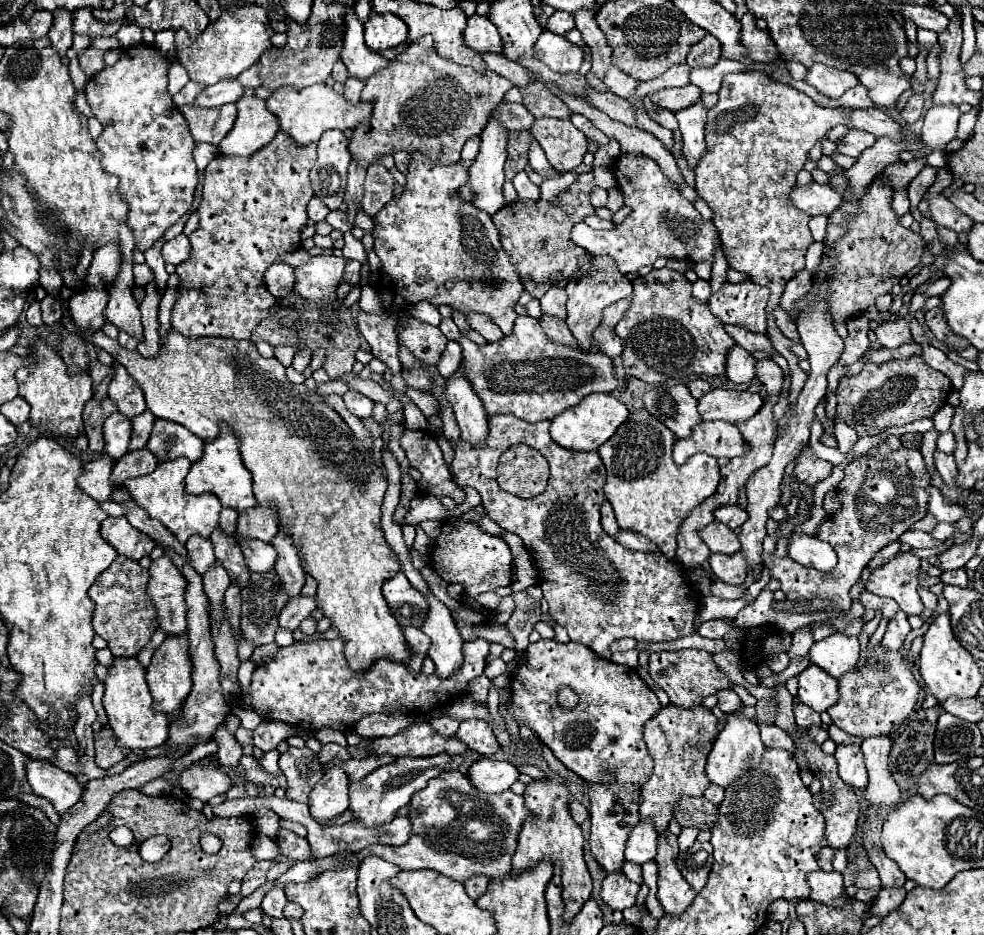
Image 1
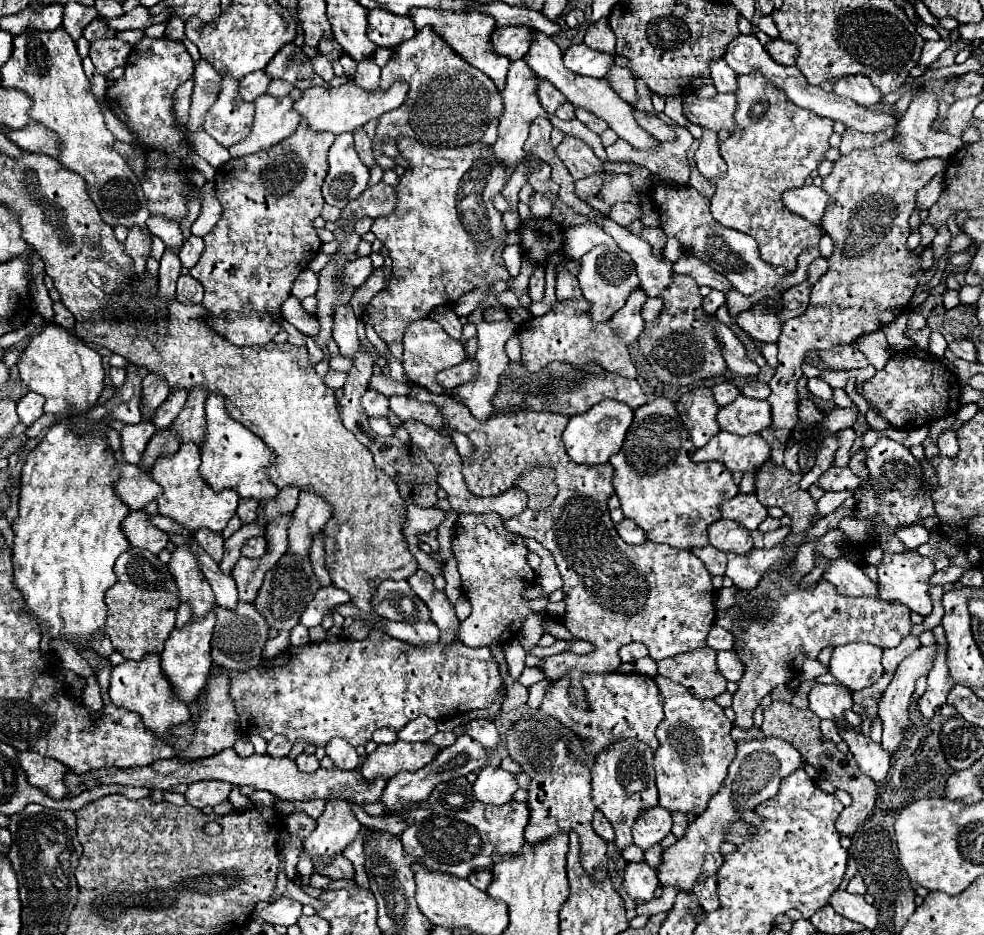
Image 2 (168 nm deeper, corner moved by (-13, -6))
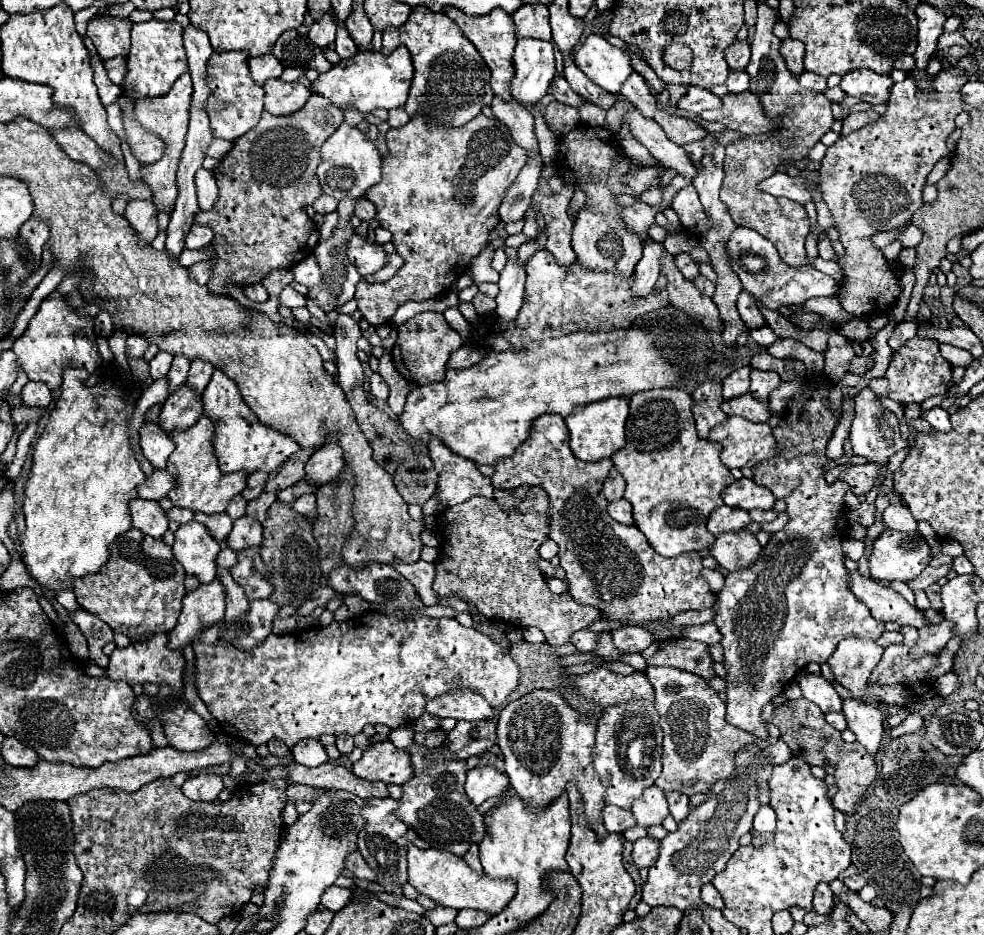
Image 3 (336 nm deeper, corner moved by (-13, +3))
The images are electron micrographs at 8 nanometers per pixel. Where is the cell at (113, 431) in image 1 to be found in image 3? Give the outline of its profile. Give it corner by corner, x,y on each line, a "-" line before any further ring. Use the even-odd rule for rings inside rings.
145,423
139,435
145,459
149,459
155,469
165,469
167,459
175,449
175,443
171,441
169,433
165,433
157,423

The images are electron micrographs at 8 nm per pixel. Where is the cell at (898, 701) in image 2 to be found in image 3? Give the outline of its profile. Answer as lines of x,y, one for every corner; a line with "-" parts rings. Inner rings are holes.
947,619
937,623
937,625
931,625
927,629
919,629
919,643
917,643
917,647
911,653
913,655
921,655
923,651
927,651
927,653
937,655
947,645
947,641
953,635
955,635
953,633
953,625

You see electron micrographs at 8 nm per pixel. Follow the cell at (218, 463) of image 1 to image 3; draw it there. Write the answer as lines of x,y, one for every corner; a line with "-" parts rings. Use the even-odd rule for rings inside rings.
221,369
213,371
213,377
209,385
203,391
203,413
215,421
215,453
219,459
219,467
223,473
233,471
267,471
277,473
279,467
285,463
289,455
293,455
299,449
299,443
289,439
285,433
279,433
277,429
265,427
259,417
247,407
243,401
237,383
229,379

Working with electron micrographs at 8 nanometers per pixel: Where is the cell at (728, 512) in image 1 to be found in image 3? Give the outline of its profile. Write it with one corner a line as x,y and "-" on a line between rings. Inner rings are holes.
743,477
735,483
731,483
723,491
723,501
729,507
739,507
739,509
751,511
751,509
771,509
775,503
775,497
769,489
757,485
753,479

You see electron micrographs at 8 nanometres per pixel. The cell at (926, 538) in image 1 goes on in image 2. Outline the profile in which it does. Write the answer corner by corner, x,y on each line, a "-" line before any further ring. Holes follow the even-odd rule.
911,524
911,526
905,526
897,532
897,538
911,550
917,550
921,544
925,544
929,540
929,530
923,528
923,526
917,526
917,524

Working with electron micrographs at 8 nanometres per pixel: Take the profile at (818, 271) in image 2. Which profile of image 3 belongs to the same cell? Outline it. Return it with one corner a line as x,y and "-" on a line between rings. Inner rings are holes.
821,235
821,239
819,239
819,257
821,259
835,259
835,249
831,247
831,239
827,235

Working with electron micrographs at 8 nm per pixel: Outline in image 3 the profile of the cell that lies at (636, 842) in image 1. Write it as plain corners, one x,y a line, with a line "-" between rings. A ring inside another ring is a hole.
655,785
647,787
643,791
643,795
635,801
631,811
633,811
635,819
637,819
637,825
641,825
641,827
661,825
661,821
669,815
665,793

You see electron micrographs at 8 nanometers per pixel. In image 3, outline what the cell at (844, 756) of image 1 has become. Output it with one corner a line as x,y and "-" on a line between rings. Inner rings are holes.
845,699
843,713
847,717
849,729
855,733
857,741
867,749
867,753
875,755
879,743
883,739
883,713
875,705
863,703
859,699

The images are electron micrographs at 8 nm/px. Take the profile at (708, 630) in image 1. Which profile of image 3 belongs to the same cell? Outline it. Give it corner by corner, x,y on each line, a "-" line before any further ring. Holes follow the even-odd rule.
705,623
699,627
685,627
683,639
695,639
695,641
701,641
705,645
715,645
721,641
721,633
713,623

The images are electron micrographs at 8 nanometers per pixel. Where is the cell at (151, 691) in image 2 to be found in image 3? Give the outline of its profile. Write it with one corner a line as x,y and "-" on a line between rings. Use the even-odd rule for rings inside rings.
157,633
149,635
145,641
133,641
125,649
115,649
107,667
107,677
113,681
125,683
167,683
171,689
179,691
183,687
183,669
185,657
181,651
171,651
167,647
167,635

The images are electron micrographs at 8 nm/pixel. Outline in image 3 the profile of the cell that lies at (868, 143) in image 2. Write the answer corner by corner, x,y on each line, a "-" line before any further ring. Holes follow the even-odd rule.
861,111
861,113
851,113
847,119
843,119
843,133
841,135
849,135
861,127
865,127
867,123
875,121
879,115
873,111

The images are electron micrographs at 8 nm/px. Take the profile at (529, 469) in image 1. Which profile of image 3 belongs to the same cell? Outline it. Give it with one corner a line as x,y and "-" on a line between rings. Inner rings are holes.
531,487
525,499
513,507
513,509
501,509
501,505
493,499
485,497
471,497
469,501
445,509
437,521
443,523
445,539
441,545
439,559
435,561
436,576
433,581
433,589
439,597
439,604
448,606
446,597
459,597
465,601
471,601
487,619
501,619
517,627
539,627
547,643
553,647
565,645
571,639
571,633
589,627
591,623
603,619
603,613
599,609
593,609
591,605
579,605
573,601
573,597
551,593
547,587
547,579
539,571
539,547
549,539
549,497
543,487

